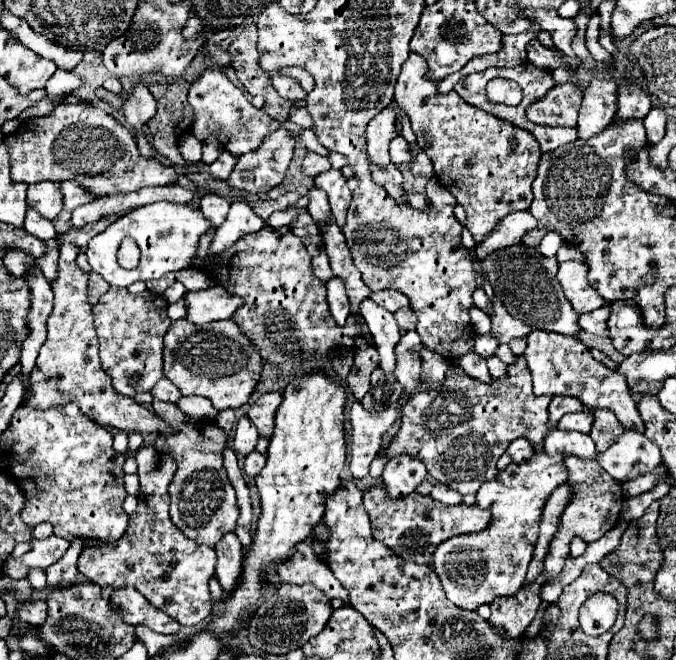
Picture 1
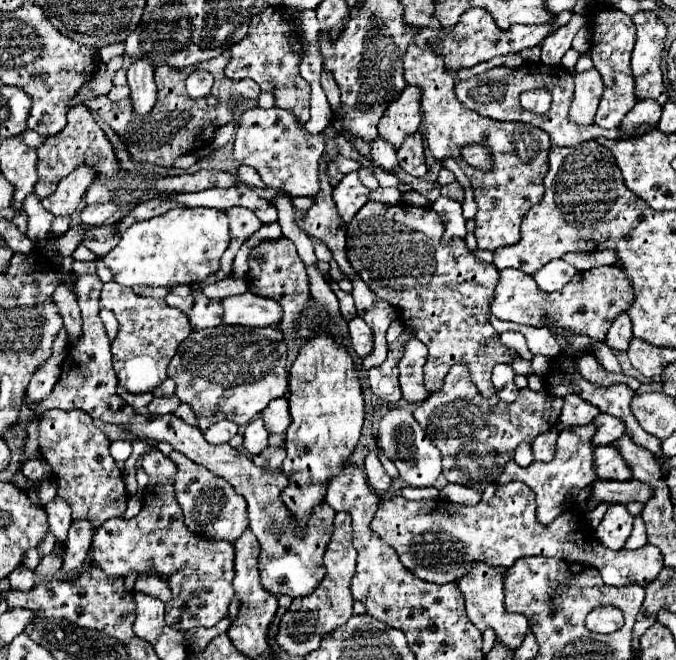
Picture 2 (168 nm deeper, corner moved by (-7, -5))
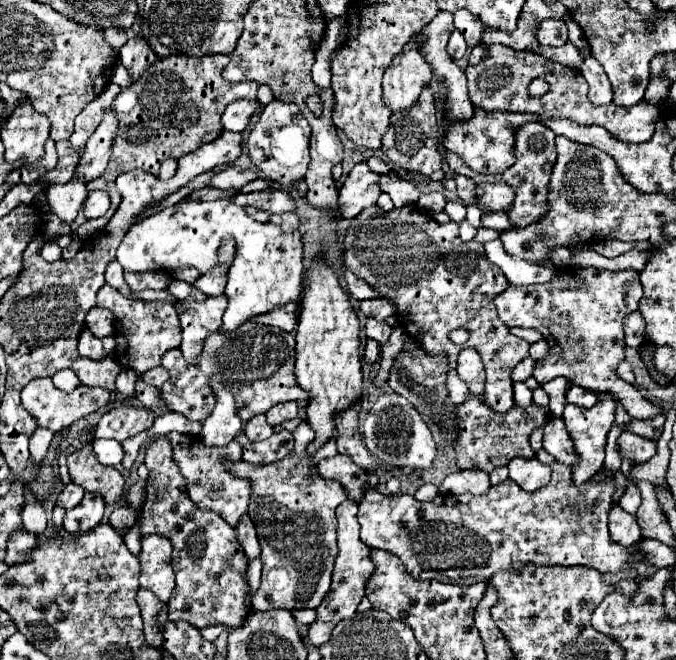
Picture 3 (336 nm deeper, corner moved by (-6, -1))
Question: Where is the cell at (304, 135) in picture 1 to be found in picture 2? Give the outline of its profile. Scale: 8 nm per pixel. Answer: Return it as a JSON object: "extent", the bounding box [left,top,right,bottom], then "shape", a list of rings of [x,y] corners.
{"extent":[336,156,364,174],"shape":[[[338,156],[336,164],[338,164],[338,168],[340,168],[340,172],[342,172],[342,174],[348,174],[348,172],[356,172],[356,170],[364,168],[364,166],[362,166],[358,160],[352,160],[352,158],[344,158],[344,156]]]}

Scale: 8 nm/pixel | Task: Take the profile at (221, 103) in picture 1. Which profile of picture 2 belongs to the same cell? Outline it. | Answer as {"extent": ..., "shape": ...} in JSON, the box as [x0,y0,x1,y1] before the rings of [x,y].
{"extent":[234,108,324,196],"shape":[[[252,108],[248,112],[244,112],[240,116],[240,124],[236,126],[236,142],[234,142],[234,158],[240,164],[246,164],[250,168],[254,168],[262,182],[268,188],[276,188],[276,190],[284,190],[290,196],[316,196],[318,192],[318,158],[324,152],[324,134],[310,134],[306,128],[302,128],[294,116],[294,112],[290,110],[282,110],[282,108]]]}

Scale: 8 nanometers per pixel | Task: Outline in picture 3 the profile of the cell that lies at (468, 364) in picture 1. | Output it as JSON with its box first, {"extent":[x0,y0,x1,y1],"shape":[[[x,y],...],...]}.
{"extent":[513,382,533,408],"shape":[[[513,382],[513,400],[515,400],[517,406],[521,406],[521,408],[529,406],[531,404],[531,396],[533,396],[531,390],[523,382]]]}

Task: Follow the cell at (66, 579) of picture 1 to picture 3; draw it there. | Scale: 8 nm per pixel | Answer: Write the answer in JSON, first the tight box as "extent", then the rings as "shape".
{"extent":[63,494,105,536],"shape":[[[85,494],[81,504],[73,508],[69,514],[65,514],[63,528],[69,536],[91,532],[95,526],[101,524],[105,512],[105,502],[99,494]]]}

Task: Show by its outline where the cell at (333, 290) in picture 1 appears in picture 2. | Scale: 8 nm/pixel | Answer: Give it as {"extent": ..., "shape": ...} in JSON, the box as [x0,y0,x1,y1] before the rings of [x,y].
{"extent":[348,318,374,358],"shape":[[[352,318],[352,320],[348,322],[348,330],[350,330],[352,348],[356,350],[356,354],[358,354],[360,358],[370,356],[370,352],[374,350],[372,328],[370,328],[362,318]]]}

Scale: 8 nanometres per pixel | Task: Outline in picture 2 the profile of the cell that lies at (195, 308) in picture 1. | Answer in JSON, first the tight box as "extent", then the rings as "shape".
{"extent":[222,292,282,326],"shape":[[[246,292],[222,300],[224,324],[240,326],[278,326],[282,322],[282,306],[276,300]]]}

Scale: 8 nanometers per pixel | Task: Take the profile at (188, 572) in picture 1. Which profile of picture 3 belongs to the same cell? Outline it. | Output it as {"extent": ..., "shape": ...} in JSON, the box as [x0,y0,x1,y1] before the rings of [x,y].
{"extent":[139,438,249,628],"shape":[[[157,438],[145,448],[145,466],[149,468],[149,478],[139,522],[141,536],[165,536],[175,548],[171,564],[177,576],[177,588],[169,600],[169,620],[185,620],[197,628],[213,624],[241,626],[249,614],[249,604],[245,602],[249,586],[245,580],[247,560],[235,538],[235,528],[213,512],[201,512],[189,500],[185,480],[173,462],[169,440]]]}

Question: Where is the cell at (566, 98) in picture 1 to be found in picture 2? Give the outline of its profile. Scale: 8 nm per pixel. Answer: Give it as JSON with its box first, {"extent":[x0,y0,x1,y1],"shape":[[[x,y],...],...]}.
{"extent":[570,68,602,124],"shape":[[[594,68],[574,74],[576,92],[570,108],[570,120],[578,124],[594,124],[596,108],[602,98],[602,78]]]}

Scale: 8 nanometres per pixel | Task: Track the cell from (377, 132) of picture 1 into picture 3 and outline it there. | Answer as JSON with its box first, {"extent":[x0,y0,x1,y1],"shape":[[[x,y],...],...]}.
{"extent":[383,34,431,112],"shape":[[[419,34],[399,52],[383,76],[383,100],[391,112],[409,110],[417,104],[423,88],[431,82],[431,68],[419,54]]]}

